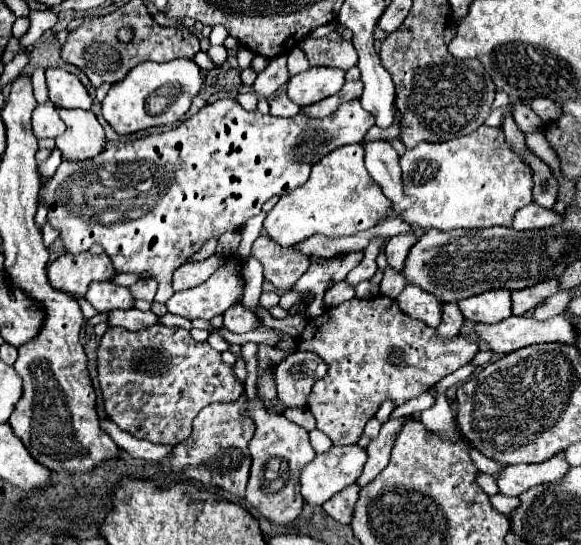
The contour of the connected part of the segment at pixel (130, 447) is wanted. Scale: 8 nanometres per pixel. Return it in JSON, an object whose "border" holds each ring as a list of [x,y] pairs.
{"border":[[[107,419],[100,420],[100,427],[103,427],[111,435],[111,439],[117,443],[119,449],[127,451],[135,459],[161,461],[161,459],[165,459],[173,451],[171,445],[155,445],[155,443],[149,443],[149,441],[135,439],[129,433],[123,433],[115,423],[111,423]]]}

